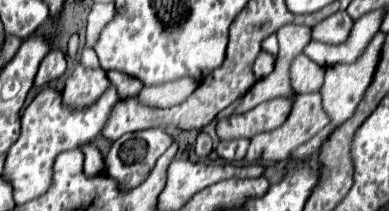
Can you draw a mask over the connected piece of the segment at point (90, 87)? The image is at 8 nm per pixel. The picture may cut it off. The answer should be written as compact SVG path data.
M76 66L72 76L66 80L64 100L70 108L84 108L92 104L110 82L102 70L90 70L84 66Z

